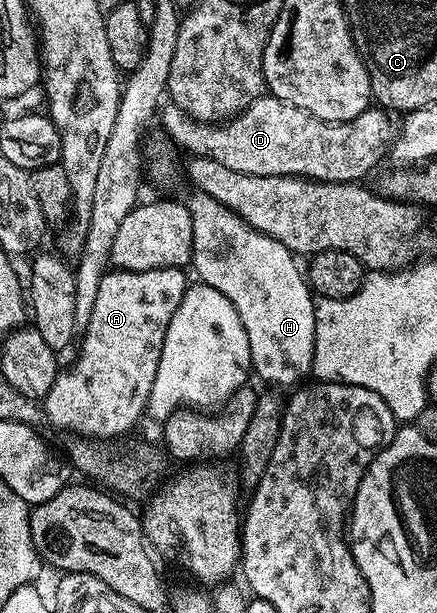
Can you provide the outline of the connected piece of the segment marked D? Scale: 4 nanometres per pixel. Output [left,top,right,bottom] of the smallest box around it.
[203,96,393,183]

